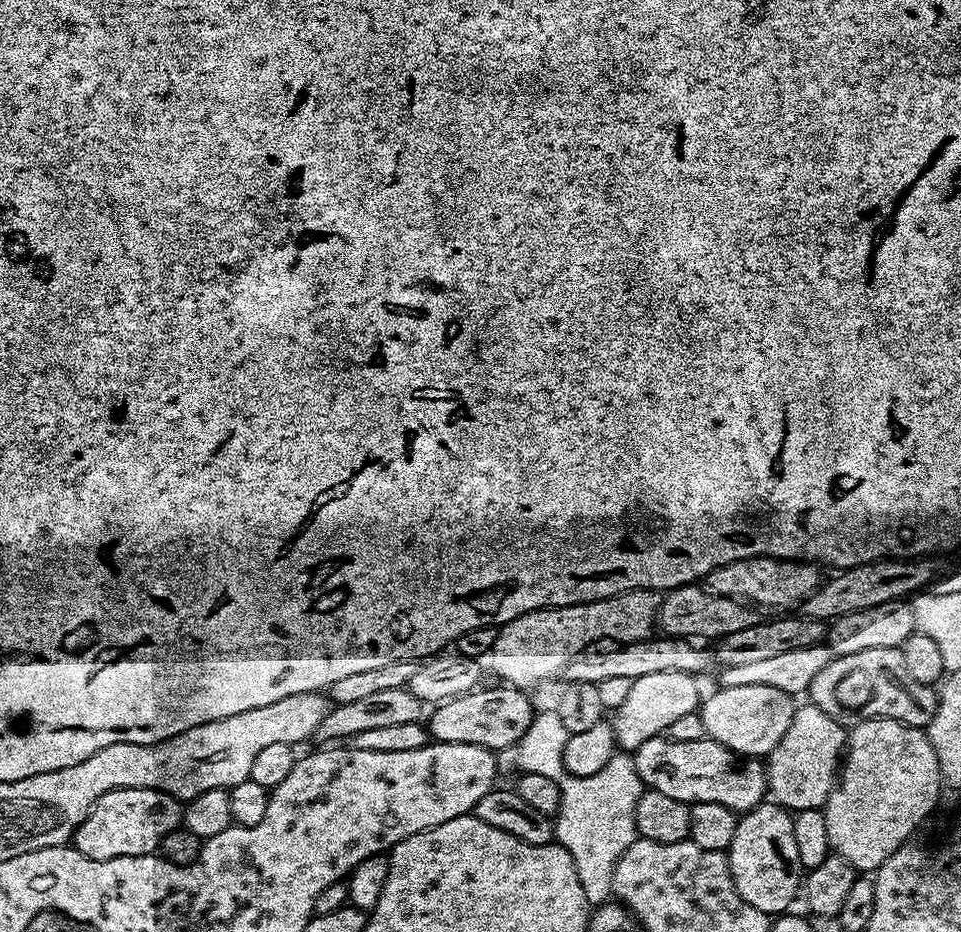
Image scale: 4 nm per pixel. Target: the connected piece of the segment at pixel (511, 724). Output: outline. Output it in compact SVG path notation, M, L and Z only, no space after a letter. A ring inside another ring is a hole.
M481 686L465 696L435 705L426 720L429 737L442 744L465 744L493 750L515 748L532 725L534 707L528 697L531 695L523 688L499 687Z

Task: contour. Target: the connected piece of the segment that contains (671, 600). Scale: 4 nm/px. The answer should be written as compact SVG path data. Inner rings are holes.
M698 584L671 589L665 596L667 597L663 597L658 606L657 621L659 629L672 638L719 640L760 620L759 613L747 603L728 596L718 596Z

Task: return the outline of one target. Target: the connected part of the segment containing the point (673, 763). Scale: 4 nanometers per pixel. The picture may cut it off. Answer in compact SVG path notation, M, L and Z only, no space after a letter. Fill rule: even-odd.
M656 737L636 748L632 757L641 783L647 789L656 789L689 804L716 802L734 813L743 814L763 803L768 792L766 770L757 759L739 757L708 737L695 742Z

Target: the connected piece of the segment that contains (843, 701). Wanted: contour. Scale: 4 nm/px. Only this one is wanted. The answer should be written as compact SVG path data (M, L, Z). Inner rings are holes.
M897 647L861 650L856 654L837 656L818 673L814 682L810 682L807 699L818 710L822 710L822 714L830 714L830 718L834 718L834 722L838 722L845 730L851 730L867 720L897 720L909 724L912 728L927 729L936 713L938 692L935 687L931 688L930 685L912 677L908 660L902 652Z

